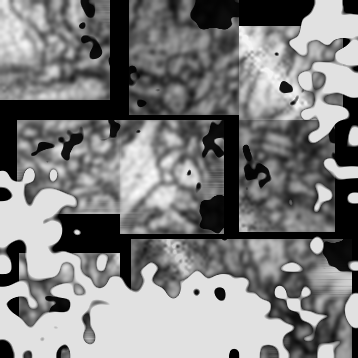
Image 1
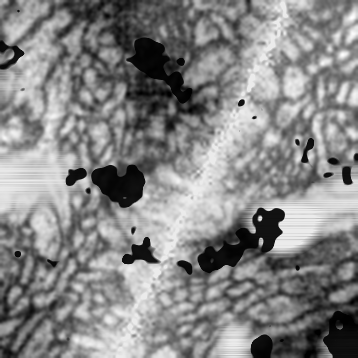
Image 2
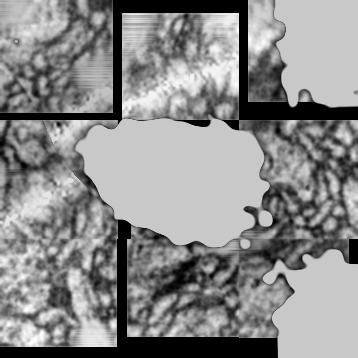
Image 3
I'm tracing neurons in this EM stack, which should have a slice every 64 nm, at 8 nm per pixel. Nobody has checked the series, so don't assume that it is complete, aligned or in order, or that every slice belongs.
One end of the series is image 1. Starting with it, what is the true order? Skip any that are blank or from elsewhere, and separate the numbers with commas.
1, 3, 2

